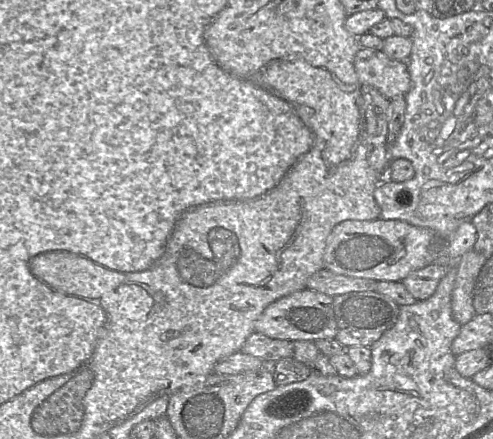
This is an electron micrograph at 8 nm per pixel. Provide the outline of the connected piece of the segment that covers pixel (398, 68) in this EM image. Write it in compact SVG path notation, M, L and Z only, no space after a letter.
M360 48L354 68L361 85L376 88L389 100L406 95L411 88L407 62L392 60L382 51Z

